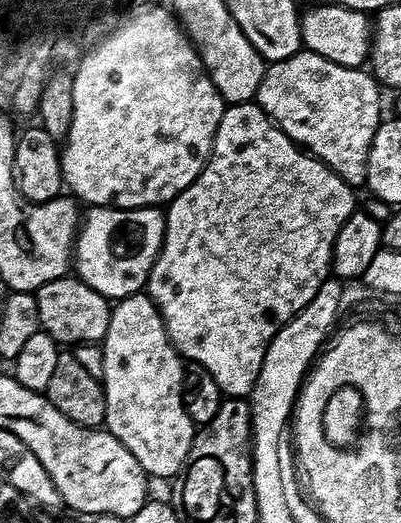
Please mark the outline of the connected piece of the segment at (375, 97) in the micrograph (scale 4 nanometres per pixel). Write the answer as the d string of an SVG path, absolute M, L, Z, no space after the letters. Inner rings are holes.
M301 49L282 61L265 66L255 102L271 117L272 122L289 135L293 143L322 160L331 171L338 173L338 177L342 177L342 181L346 181L354 189L360 189L368 182L370 145L382 122L380 91L382 92L381 84L367 70L334 65L334 61L318 53Z

